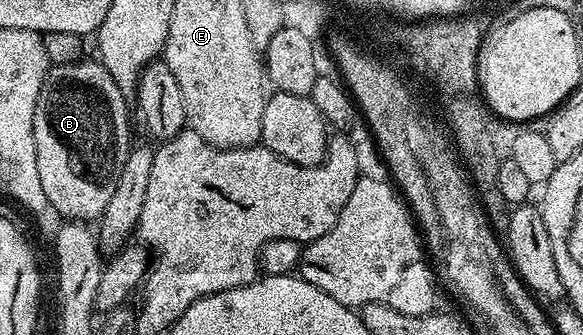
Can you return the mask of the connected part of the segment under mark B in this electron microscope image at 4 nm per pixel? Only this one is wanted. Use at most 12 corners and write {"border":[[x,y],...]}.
{"border":[[99,59],[49,71],[34,110],[49,209],[96,222],[128,157]]}

